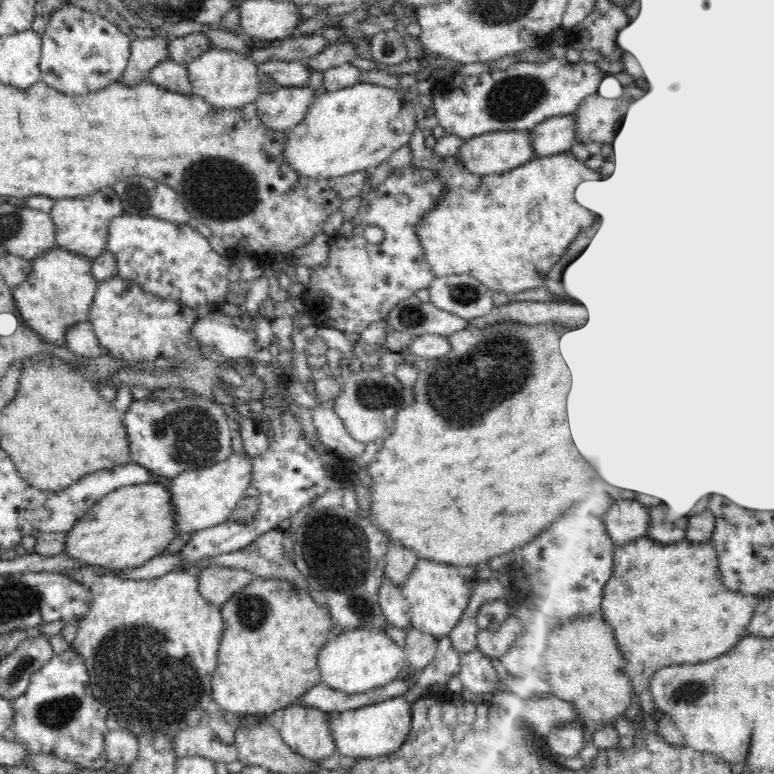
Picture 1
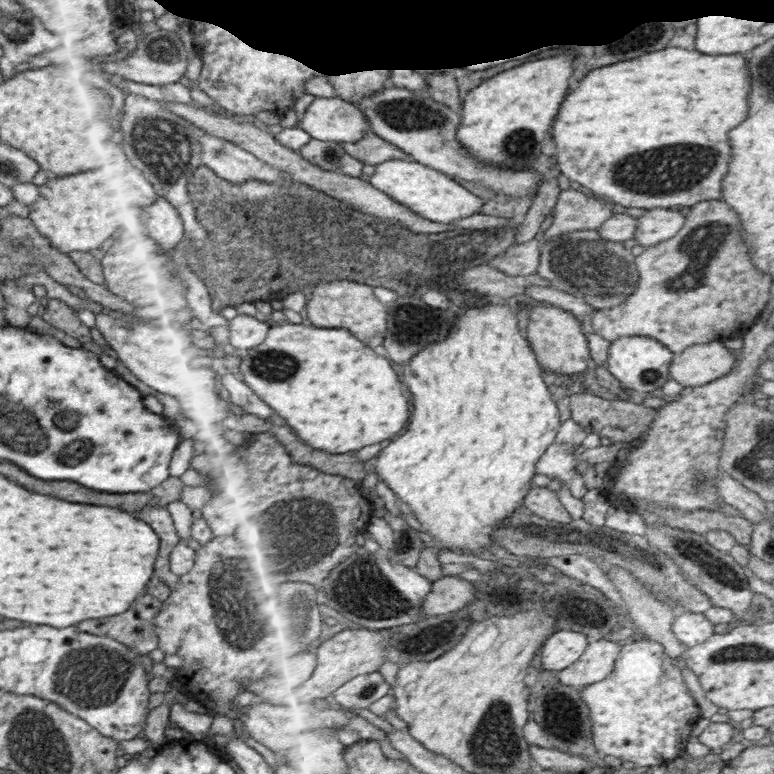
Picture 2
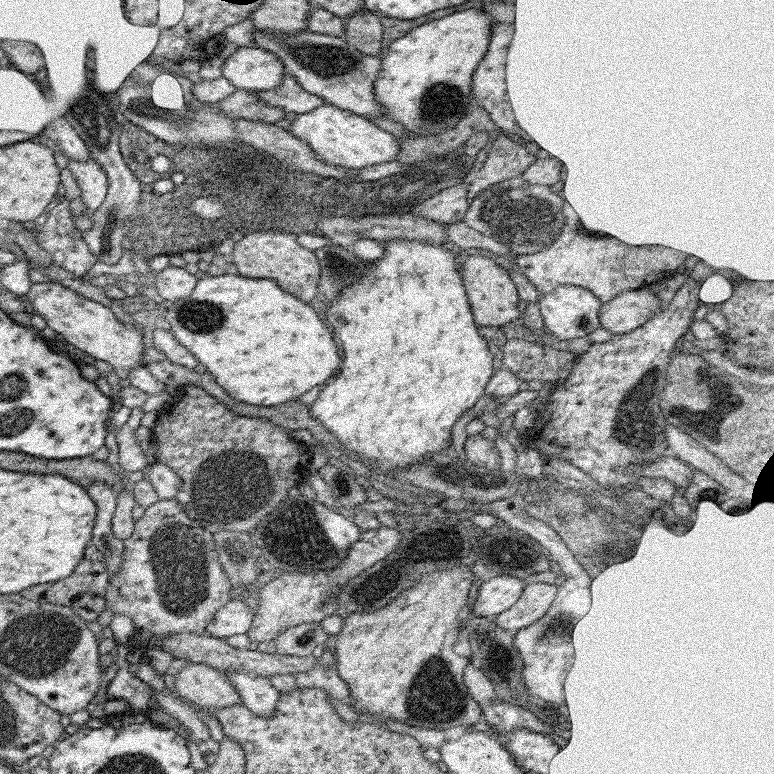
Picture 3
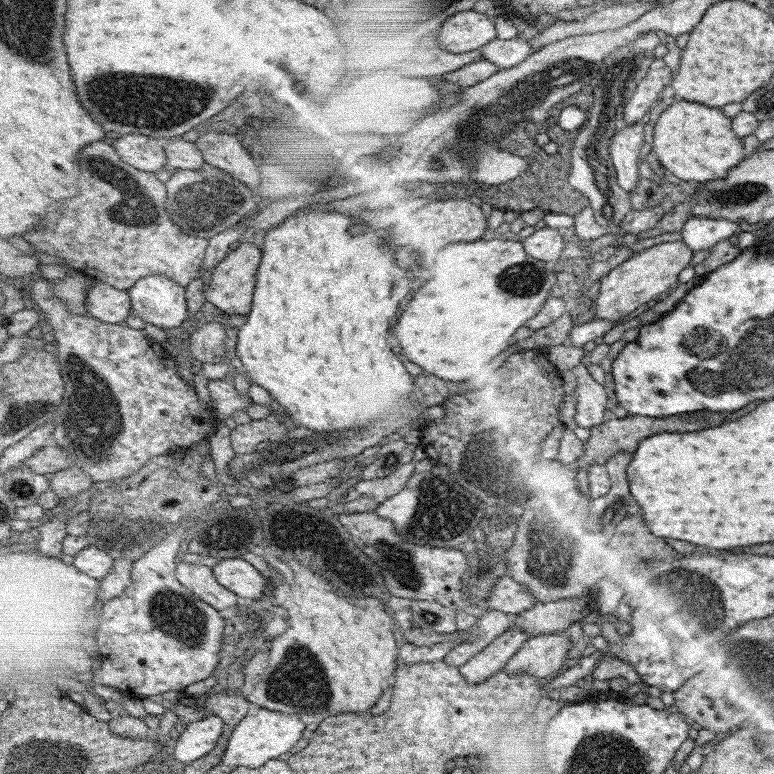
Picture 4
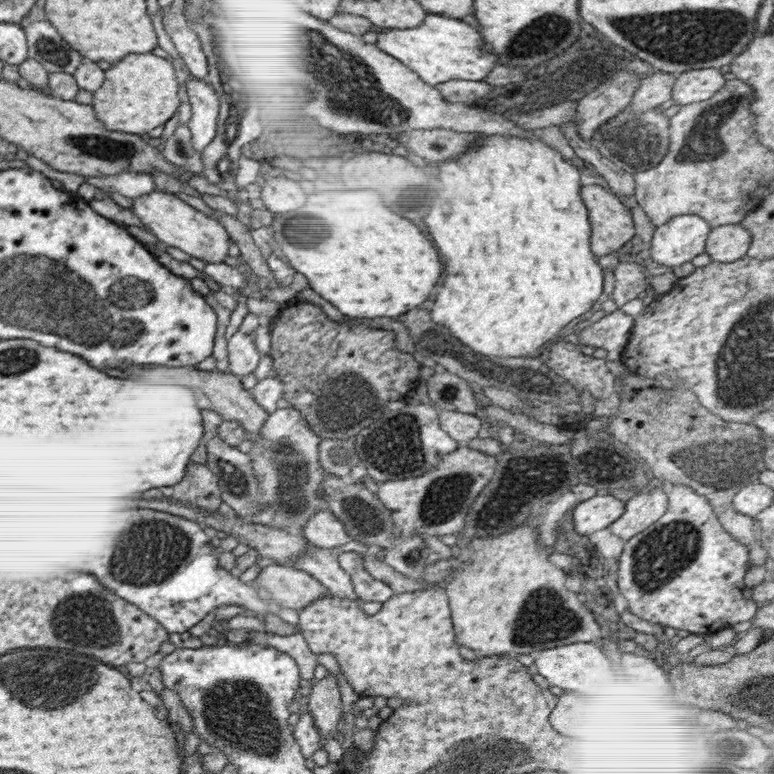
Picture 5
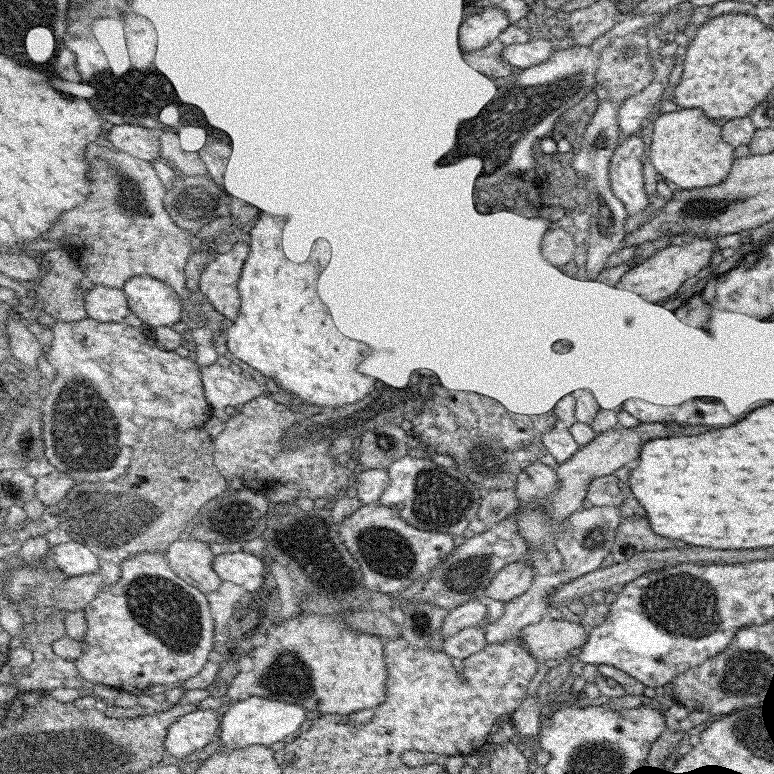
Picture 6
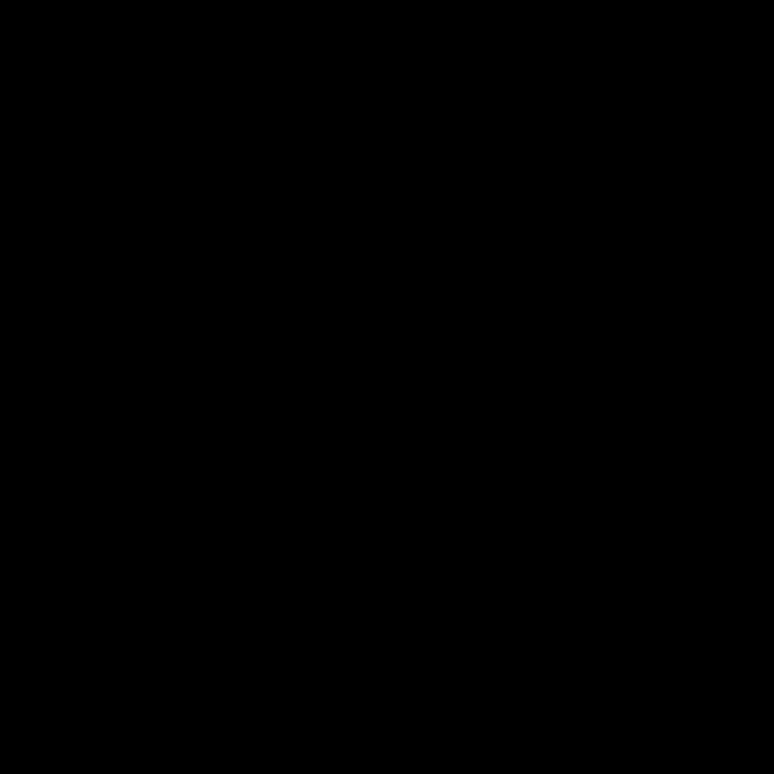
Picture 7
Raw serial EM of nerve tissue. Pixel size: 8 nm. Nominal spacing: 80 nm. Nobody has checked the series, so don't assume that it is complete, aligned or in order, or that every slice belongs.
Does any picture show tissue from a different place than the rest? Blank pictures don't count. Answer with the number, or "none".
1

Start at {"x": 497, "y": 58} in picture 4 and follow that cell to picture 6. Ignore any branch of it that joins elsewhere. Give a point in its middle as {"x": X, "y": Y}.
{"x": 524, "y": 56}

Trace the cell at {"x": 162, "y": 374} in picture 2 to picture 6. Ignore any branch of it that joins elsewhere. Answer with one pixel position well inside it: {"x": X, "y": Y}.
{"x": 658, "y": 277}

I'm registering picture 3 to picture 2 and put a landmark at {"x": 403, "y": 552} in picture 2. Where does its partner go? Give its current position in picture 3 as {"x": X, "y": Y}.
{"x": 336, "y": 501}

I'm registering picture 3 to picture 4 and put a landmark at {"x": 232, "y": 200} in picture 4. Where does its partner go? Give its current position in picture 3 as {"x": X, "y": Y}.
{"x": 495, "y": 216}

